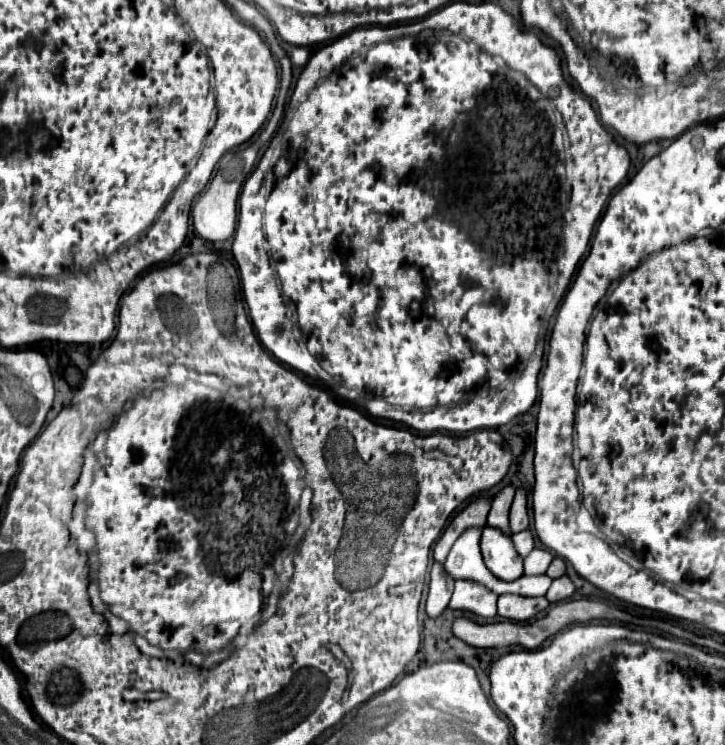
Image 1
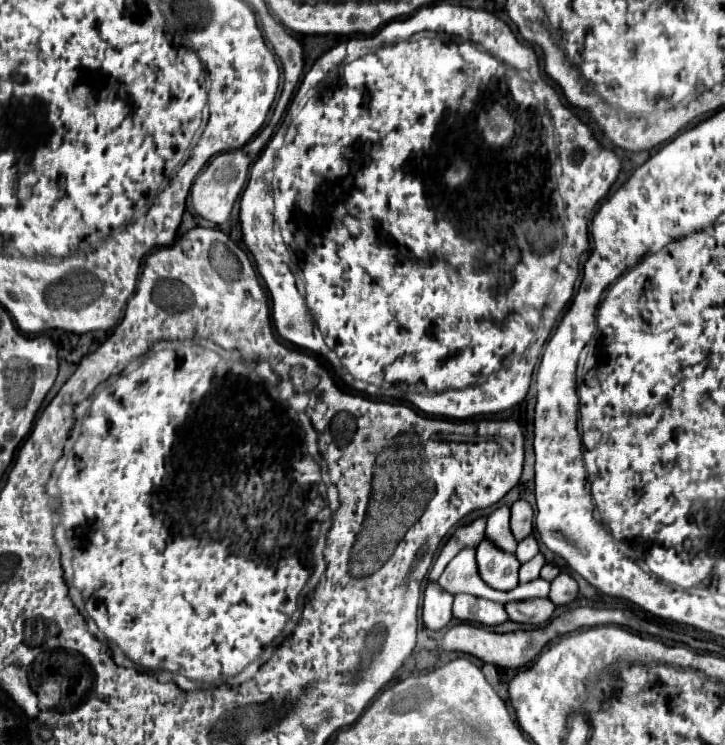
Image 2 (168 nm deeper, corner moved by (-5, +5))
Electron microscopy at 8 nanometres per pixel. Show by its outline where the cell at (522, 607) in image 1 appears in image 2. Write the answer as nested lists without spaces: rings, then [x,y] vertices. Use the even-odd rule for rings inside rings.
[[[527,599],[523,603],[507,603],[505,609],[511,621],[541,627],[551,619],[555,605],[551,599]]]

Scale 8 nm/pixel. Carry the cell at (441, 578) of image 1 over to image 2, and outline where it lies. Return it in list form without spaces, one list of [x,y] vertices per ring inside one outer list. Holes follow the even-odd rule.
[[[429,583],[423,595],[423,609],[421,609],[423,627],[427,631],[443,629],[453,619],[451,605],[453,605],[453,595],[447,595],[447,591],[439,587],[439,583]]]

